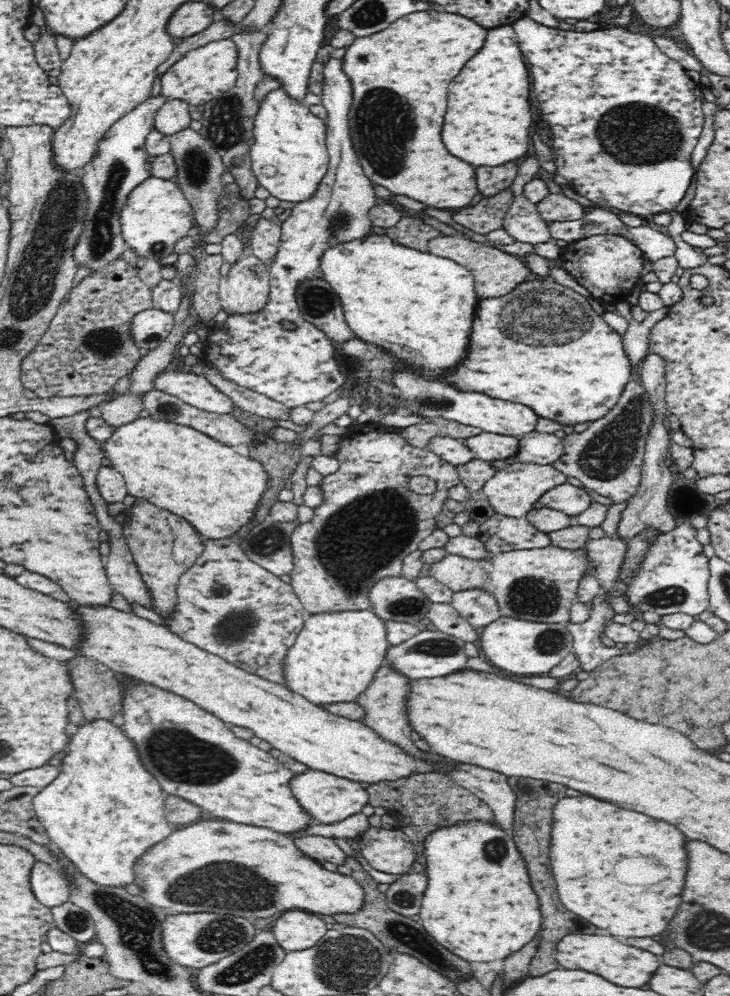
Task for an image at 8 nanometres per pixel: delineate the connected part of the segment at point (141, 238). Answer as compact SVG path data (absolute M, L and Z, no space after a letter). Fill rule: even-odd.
M148 177L134 186L120 210L121 235L139 256L160 260L174 252L174 244L195 226L192 207L178 184L171 179Z

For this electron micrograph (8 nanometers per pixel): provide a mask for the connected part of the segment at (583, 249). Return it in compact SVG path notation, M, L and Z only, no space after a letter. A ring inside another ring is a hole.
M594 235L570 241L562 247L559 253L561 267L572 275L572 278L582 284L601 304L616 305L624 302L638 284L642 268L644 268L644 253L632 241L618 235Z

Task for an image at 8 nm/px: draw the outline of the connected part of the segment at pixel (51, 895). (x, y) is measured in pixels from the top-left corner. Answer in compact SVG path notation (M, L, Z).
M42 861L35 862L32 868L32 890L35 897L51 909L68 902L70 888L66 878L50 864Z

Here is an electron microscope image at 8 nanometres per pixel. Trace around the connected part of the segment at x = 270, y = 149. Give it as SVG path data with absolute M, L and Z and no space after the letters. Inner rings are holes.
M272 90L259 104L254 119L253 137L255 142L251 146L250 159L259 186L266 188L274 198L295 204L315 195L330 162L326 147L326 125L323 119L310 113L304 102L294 101L282 90Z

